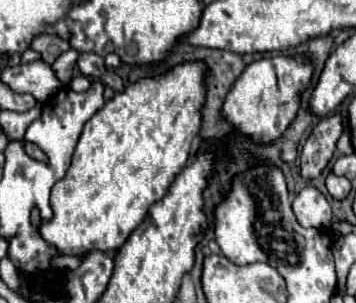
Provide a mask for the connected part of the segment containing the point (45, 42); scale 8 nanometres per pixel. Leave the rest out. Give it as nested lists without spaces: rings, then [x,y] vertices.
[[[39,35],[33,39],[31,49],[41,53],[41,61],[45,61],[47,65],[53,65],[53,61],[69,49],[69,41],[57,37],[57,35]]]

